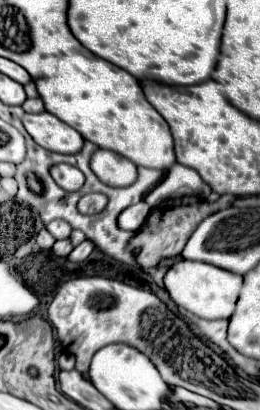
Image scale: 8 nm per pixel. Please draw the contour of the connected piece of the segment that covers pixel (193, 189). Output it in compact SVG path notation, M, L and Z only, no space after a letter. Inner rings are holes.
M176 163L166 173L166 177L144 197L144 201L150 207L156 207L158 203L166 199L178 199L186 195L198 195L206 199L212 193L212 189L202 181L202 177L194 169L186 169L184 165Z

